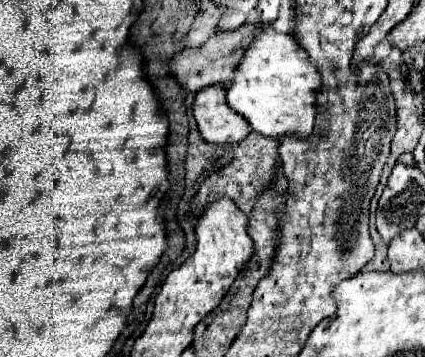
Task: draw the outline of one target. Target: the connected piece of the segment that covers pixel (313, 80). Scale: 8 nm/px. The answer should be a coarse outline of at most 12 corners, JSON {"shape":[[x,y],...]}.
{"shape":[[256,28],[224,84],[256,132],[308,136],[320,74],[290,34]]}

